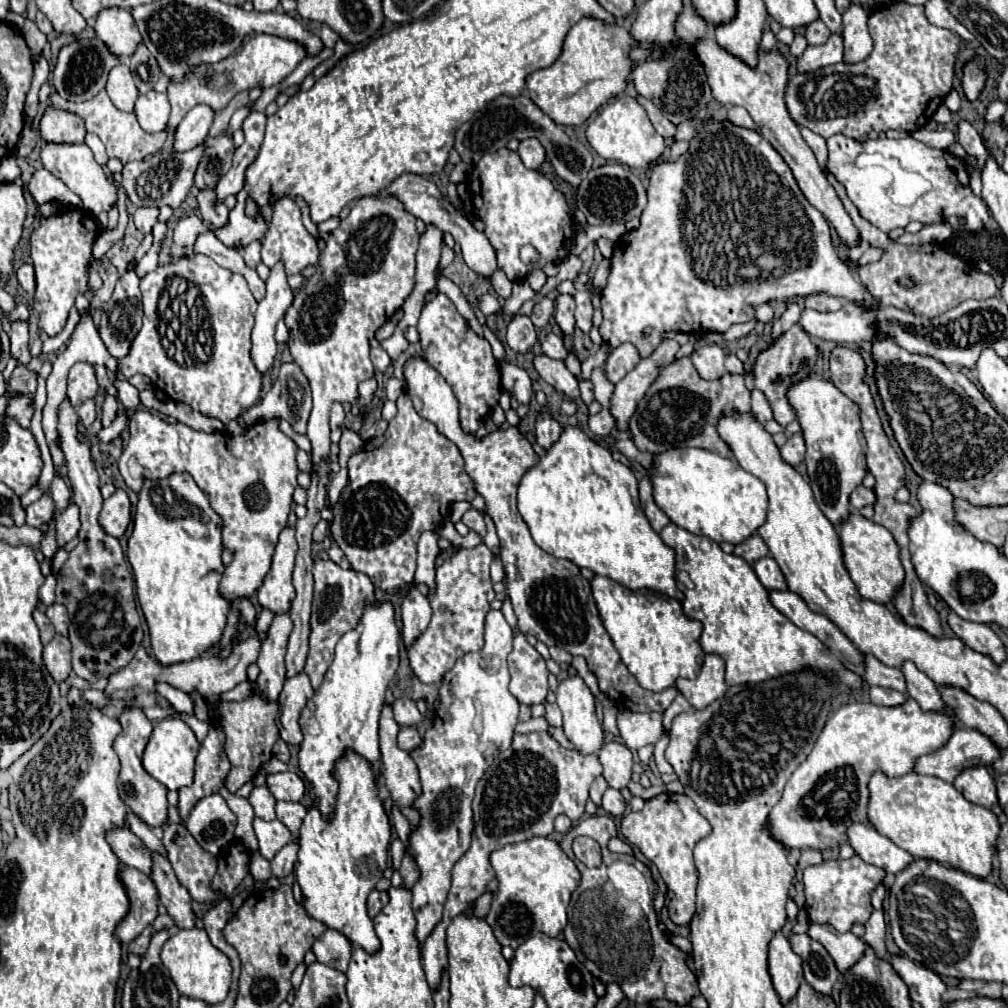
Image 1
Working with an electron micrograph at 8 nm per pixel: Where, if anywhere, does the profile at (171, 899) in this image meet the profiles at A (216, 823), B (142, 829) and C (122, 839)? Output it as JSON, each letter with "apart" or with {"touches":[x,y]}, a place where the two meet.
{"A":"apart","B":{"touches":[160,855]},"C":{"touches":[152,864]}}

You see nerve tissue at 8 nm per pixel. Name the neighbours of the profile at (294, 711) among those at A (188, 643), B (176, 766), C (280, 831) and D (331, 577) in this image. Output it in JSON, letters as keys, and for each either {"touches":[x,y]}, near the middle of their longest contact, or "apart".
{"A":"apart","B":"apart","C":"apart","D":{"touches":[309,680]}}

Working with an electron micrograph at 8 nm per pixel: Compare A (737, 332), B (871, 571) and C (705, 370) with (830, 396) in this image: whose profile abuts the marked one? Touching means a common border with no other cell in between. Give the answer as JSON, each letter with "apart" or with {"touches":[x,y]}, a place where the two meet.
{"A":"apart","B":{"touches":[844,518]},"C":"apart"}

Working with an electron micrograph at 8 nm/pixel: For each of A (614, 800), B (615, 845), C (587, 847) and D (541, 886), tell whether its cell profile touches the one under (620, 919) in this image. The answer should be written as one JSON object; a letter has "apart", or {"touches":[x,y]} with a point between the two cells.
{"A":{"touches":[605,813]},"B":{"touches":[609,849]},"C":{"touches":[579,859]},"D":{"touches":[576,886]}}

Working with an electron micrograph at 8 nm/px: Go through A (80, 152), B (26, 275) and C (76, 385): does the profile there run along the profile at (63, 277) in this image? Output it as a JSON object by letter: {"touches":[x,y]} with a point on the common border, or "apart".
{"A":{"touches":[88,211]},"B":{"touches":[35,278]},"C":"apart"}

